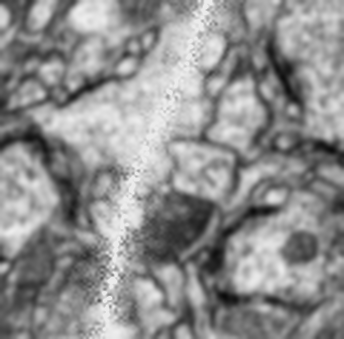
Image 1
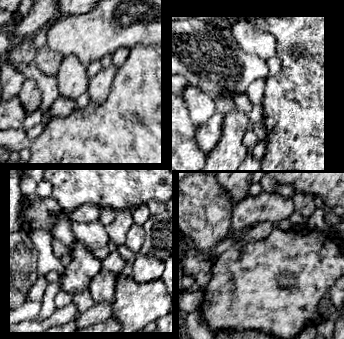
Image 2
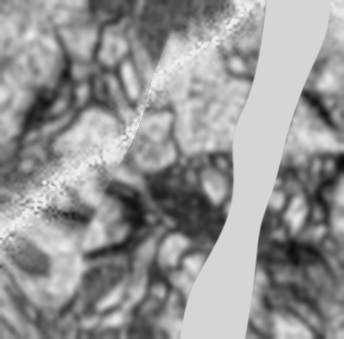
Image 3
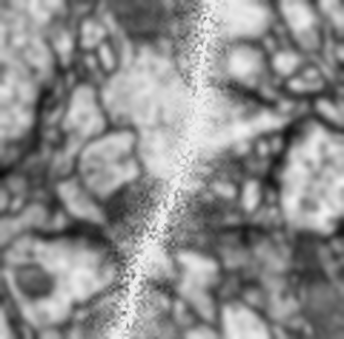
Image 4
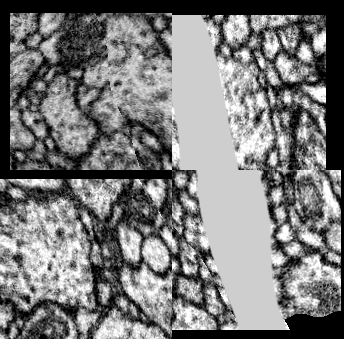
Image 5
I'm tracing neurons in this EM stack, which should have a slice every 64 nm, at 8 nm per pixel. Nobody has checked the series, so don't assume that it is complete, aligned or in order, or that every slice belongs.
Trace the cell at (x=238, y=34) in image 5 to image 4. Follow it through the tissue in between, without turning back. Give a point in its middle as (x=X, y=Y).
(x=244, y=61)

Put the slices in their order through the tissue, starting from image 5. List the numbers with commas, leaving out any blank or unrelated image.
5, 2, 1, 3, 4

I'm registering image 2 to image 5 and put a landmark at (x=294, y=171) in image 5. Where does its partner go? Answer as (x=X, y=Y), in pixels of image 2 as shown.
(x=34, y=234)

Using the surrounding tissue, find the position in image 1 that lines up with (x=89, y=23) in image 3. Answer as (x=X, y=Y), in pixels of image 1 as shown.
(x=252, y=1)

